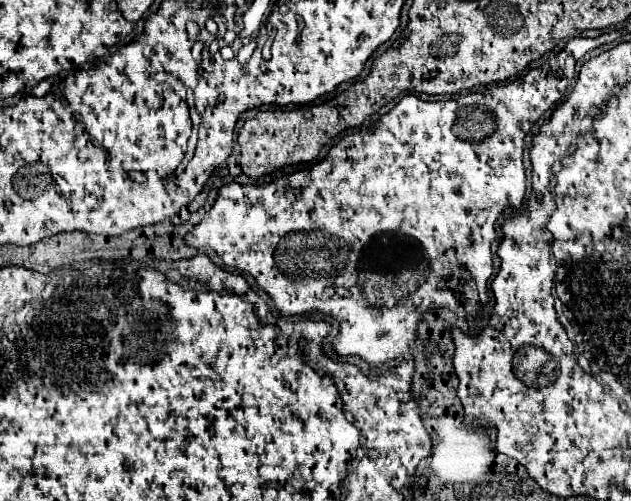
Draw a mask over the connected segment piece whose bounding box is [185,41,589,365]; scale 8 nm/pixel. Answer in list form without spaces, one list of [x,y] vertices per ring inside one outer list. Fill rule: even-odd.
[[[571,41],[565,51],[552,56],[549,61],[545,61],[545,65],[529,71],[519,81],[513,81],[509,85],[497,85],[497,87],[491,87],[491,89],[485,89],[485,91],[467,93],[467,95],[461,95],[461,97],[455,97],[455,99],[421,101],[415,95],[405,95],[387,115],[383,115],[379,121],[375,121],[369,129],[357,131],[357,133],[351,133],[351,135],[343,137],[335,147],[331,147],[327,157],[323,161],[315,163],[311,169],[305,167],[305,169],[295,171],[291,175],[273,179],[271,183],[265,183],[265,185],[237,185],[237,183],[231,183],[231,185],[221,187],[215,205],[201,219],[201,223],[195,225],[191,233],[187,233],[185,243],[189,247],[195,247],[195,249],[211,247],[223,259],[223,263],[227,267],[239,269],[239,271],[245,271],[245,273],[253,275],[255,281],[259,283],[259,287],[265,289],[269,293],[269,297],[275,301],[275,307],[279,309],[281,315],[303,315],[303,313],[309,313],[309,311],[321,311],[321,313],[331,315],[333,319],[337,319],[339,325],[341,325],[341,333],[333,341],[337,355],[359,355],[369,365],[379,365],[379,363],[385,363],[387,359],[395,359],[395,357],[399,357],[399,351],[407,351],[407,347],[415,341],[415,329],[417,329],[417,323],[419,323],[419,319],[425,311],[431,311],[434,308],[447,308],[459,317],[465,315],[465,311],[461,307],[461,299],[451,289],[451,283],[445,281],[445,279],[433,277],[433,267],[431,265],[437,261],[437,257],[445,249],[455,251],[455,259],[457,259],[459,265],[463,265],[469,271],[469,279],[475,283],[481,303],[487,303],[487,299],[489,299],[487,281],[489,281],[493,272],[491,243],[495,241],[495,221],[499,219],[499,215],[505,207],[520,208],[525,195],[526,176],[525,169],[523,169],[525,133],[535,125],[535,119],[541,119],[541,115],[547,109],[551,109],[553,103],[557,103],[563,97],[563,93],[574,82],[577,57],[583,57],[587,49],[589,49],[589,43],[579,45],[577,41]]]

